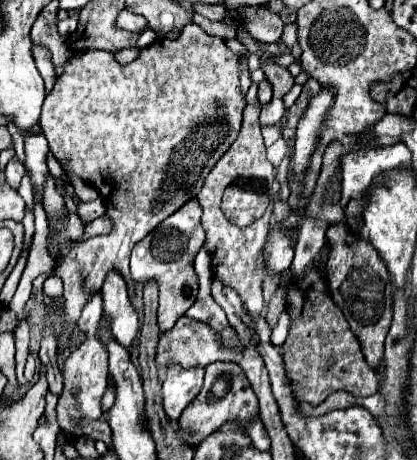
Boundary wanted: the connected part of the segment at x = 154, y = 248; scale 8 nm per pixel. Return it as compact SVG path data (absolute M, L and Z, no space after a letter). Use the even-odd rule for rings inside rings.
M197 199L187 201L173 215L161 221L145 239L141 239L131 253L131 277L139 283L155 281L159 289L159 307L157 307L157 325L159 331L167 331L175 321L185 315L185 311L197 299L197 275L193 271L193 261L189 261L189 247L199 247L201 233L201 207ZM173 257L175 259L173 263Z

